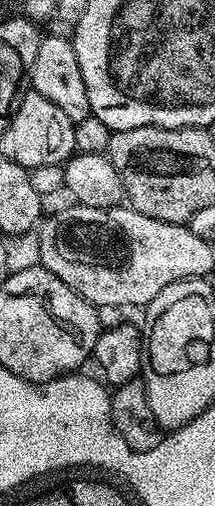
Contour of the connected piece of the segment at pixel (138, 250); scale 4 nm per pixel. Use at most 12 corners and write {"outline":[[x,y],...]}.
{"outline":[[77,203],[43,218],[39,264],[92,305],[165,287],[164,221]]}

